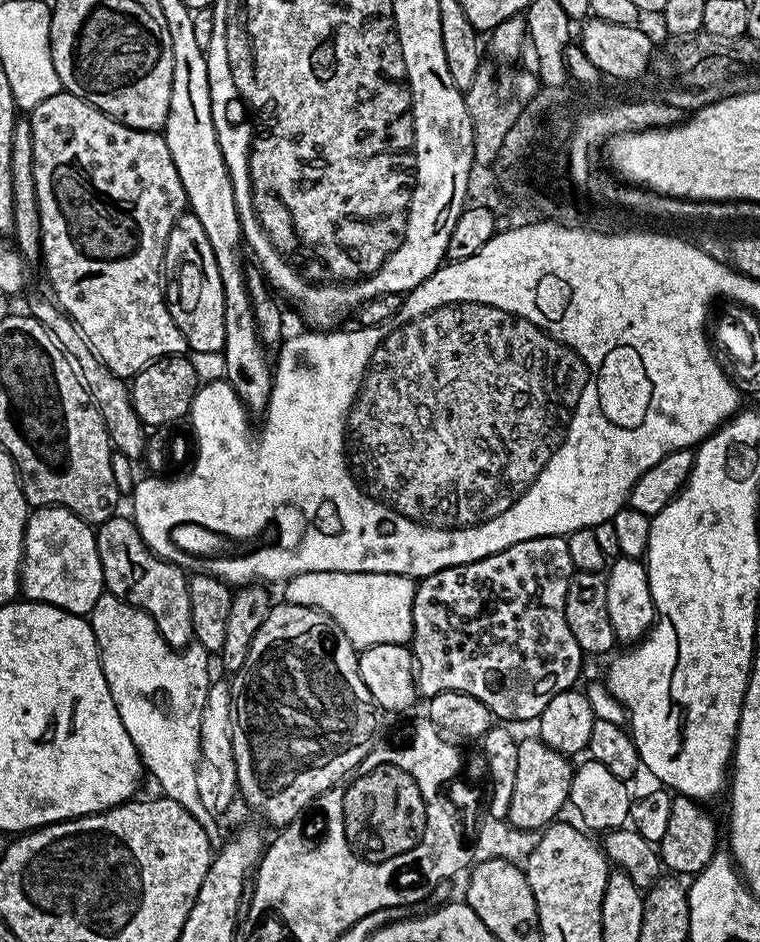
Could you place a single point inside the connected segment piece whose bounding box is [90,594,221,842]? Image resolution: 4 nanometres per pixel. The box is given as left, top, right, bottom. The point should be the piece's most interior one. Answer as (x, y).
(160, 691)

